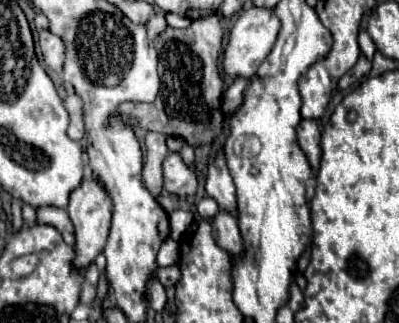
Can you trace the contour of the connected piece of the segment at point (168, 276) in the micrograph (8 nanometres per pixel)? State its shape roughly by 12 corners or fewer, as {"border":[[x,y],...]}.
{"border":[[157,267],[153,273],[165,287],[181,279],[177,267]]}

